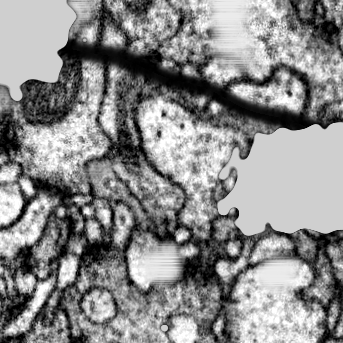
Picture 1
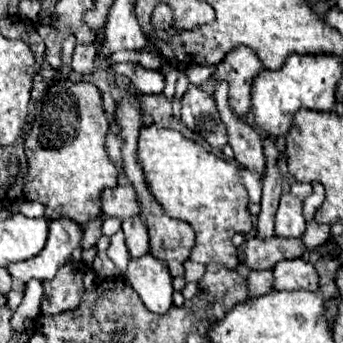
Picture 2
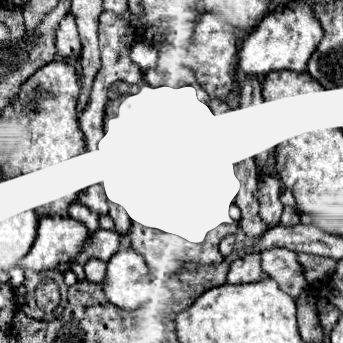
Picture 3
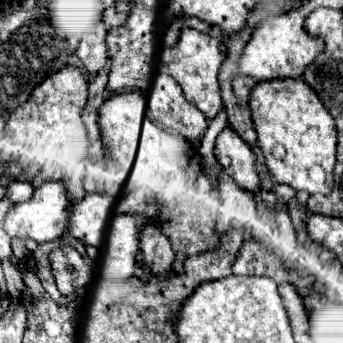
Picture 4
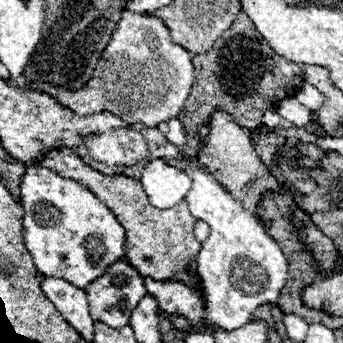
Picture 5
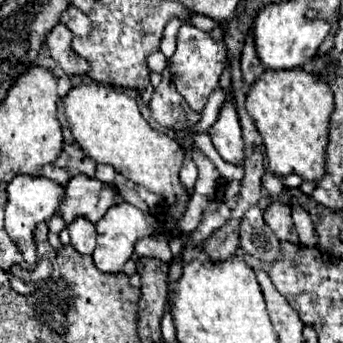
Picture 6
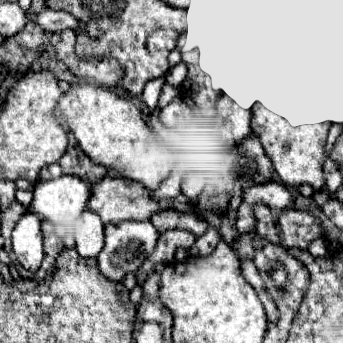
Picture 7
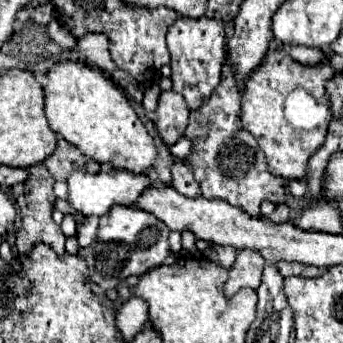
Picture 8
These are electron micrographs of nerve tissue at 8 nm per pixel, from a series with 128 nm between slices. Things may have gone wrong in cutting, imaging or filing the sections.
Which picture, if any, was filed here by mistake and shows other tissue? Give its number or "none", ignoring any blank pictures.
5

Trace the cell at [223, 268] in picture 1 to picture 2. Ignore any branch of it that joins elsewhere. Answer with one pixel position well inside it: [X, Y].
[316, 235]

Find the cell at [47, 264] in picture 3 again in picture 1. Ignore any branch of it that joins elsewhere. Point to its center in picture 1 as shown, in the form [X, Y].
[23, 234]

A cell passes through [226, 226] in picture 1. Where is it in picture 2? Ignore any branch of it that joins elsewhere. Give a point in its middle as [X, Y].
[260, 255]

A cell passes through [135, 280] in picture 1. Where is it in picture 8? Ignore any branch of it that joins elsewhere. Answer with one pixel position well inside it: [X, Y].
[131, 243]

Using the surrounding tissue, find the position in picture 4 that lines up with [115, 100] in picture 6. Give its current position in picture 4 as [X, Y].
[134, 105]

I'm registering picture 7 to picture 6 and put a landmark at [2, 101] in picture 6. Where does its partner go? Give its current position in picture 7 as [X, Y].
[13, 104]

